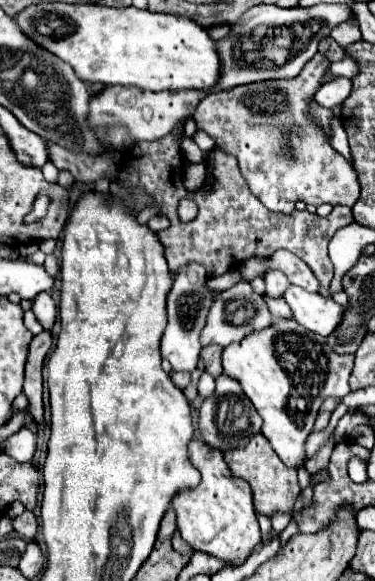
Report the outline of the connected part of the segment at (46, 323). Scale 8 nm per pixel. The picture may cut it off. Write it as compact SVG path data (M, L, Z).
M50 293L36 295L32 301L32 311L44 329L52 329L52 325L56 321L56 305L54 305Z

